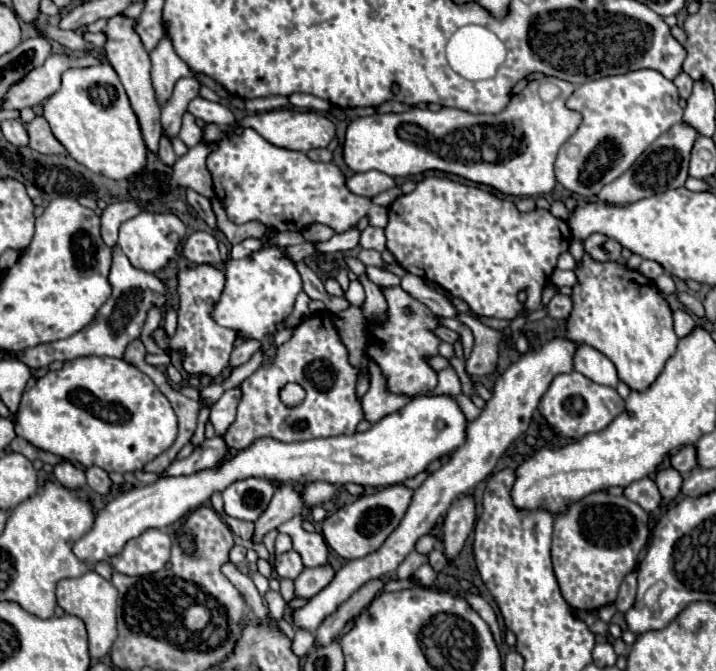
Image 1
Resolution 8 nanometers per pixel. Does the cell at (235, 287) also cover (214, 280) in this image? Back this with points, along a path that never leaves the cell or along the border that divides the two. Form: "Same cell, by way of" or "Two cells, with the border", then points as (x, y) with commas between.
Two cells, with the border (221, 267), (226, 282), (222, 295), (220, 295), (220, 299), (214, 305), (210, 315), (218, 325), (236, 331), (237, 336)

